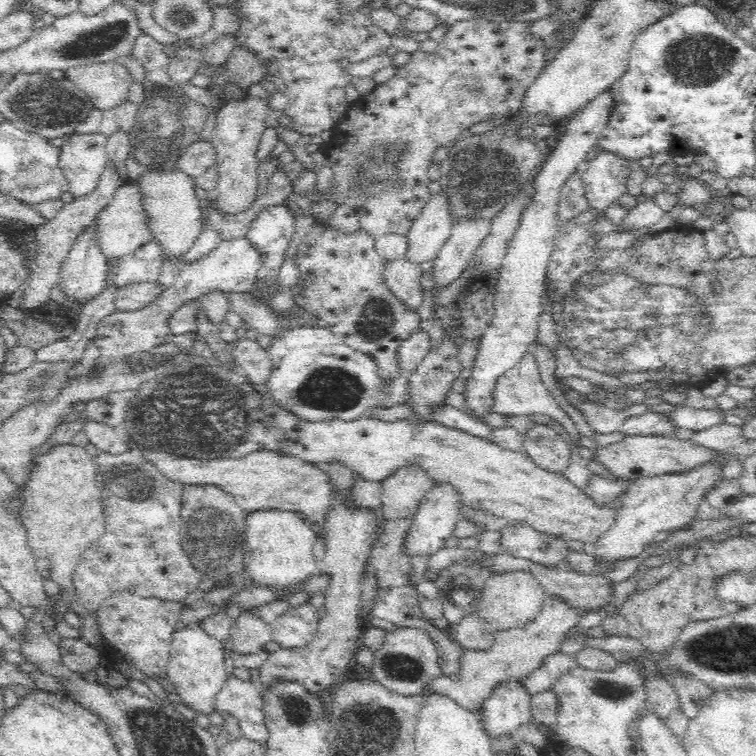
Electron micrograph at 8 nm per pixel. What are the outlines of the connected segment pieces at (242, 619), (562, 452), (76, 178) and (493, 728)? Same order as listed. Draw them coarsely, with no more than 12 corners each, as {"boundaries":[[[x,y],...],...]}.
{"boundaries":[[[241,610],[230,628],[233,651],[256,654],[273,640],[270,625]],[[532,422],[522,451],[540,467],[560,472],[569,442],[548,424]],[[72,132],[57,164],[75,197],[96,188],[107,137]],[[522,678],[500,682],[483,701],[485,730],[514,733],[531,720]]]}

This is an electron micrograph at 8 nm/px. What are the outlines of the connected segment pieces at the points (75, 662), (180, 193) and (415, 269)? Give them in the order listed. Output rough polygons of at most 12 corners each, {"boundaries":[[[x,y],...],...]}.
{"boundaries":[[[76,635],[63,637],[60,661],[71,671],[97,668],[96,649]],[[154,171],[146,191],[153,238],[169,258],[200,234],[201,202],[192,178]],[[383,260],[387,287],[411,308],[423,298],[420,266]]]}

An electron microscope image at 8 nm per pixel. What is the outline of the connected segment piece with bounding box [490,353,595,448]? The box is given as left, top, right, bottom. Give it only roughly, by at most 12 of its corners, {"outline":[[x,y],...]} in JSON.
{"outline":[[526,353],[494,380],[491,410],[518,416],[540,413],[563,425],[588,448],[544,387],[533,355]]}

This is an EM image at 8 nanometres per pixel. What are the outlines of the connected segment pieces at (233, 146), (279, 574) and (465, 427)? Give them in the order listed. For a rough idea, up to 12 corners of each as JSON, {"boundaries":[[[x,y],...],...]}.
{"boundaries":[[[268,101],[220,104],[211,143],[219,212],[256,197]],[[278,507],[247,515],[255,586],[290,589],[318,569],[318,534]],[[453,406],[435,420],[441,425],[492,441],[493,428]]]}

